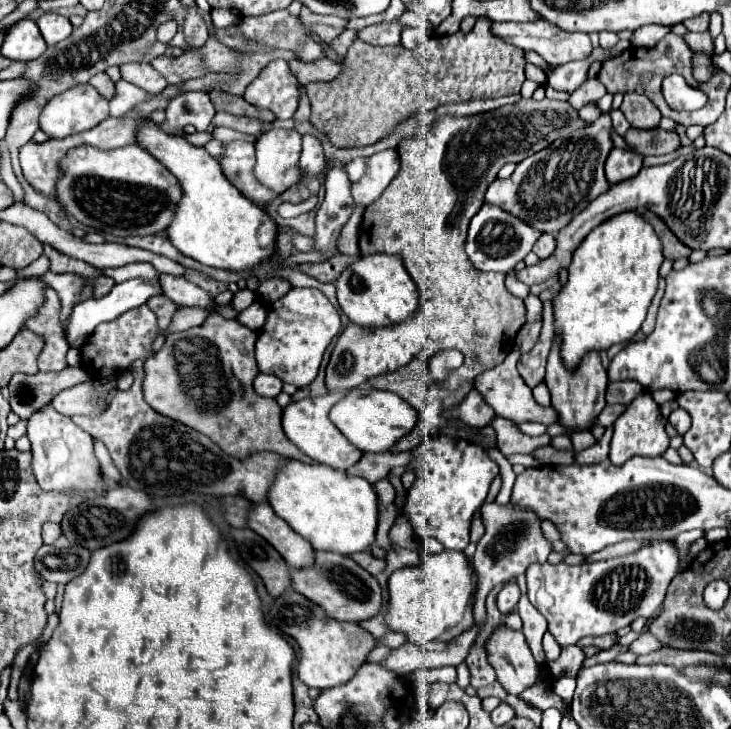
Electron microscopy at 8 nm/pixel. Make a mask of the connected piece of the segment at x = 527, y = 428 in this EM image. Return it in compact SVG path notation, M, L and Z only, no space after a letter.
M529 421L529 423L521 423L519 427L521 427L522 433L531 436L539 436L545 434L547 431L546 425L537 422L531 422L531 421Z

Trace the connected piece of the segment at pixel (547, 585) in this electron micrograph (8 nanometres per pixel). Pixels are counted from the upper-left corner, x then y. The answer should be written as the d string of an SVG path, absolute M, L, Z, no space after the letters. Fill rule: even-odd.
M651 541L641 547L637 553L607 559L591 565L529 565L527 569L527 595L531 595L533 607L547 619L549 633L557 639L561 647L575 645L583 637L599 637L607 633L615 633L621 627L631 625L637 617L649 619L663 603L667 595L667 587L671 579L681 571L679 549L673 541ZM639 569L647 577L647 585L639 585Z

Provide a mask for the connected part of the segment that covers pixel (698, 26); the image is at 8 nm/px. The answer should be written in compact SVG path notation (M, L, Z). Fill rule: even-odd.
M701 13L693 19L685 19L683 25L689 29L689 31L705 31L709 27L709 13Z

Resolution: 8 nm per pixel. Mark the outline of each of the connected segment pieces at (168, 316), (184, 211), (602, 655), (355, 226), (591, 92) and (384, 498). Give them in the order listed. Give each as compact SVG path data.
M157 295L157 297L149 299L149 307L157 315L157 319L159 319L159 329L161 331L167 329L169 323L171 323L171 319L173 319L173 315L175 315L175 311L177 311L177 305L169 297Z
M153 123L145 125L139 137L139 145L179 177L183 199L177 205L177 213L167 235L183 255L203 265L227 271L249 271L273 257L277 241L275 219L265 209L243 197L203 147L193 147L177 135L165 135Z
M616 643L609 650L600 651L592 657L586 658L585 661L583 662L583 665L581 666L581 669L591 667L598 663L606 663L613 661L620 653L627 651L628 647Z
M355 207L349 225L345 225L345 229L343 229L343 233L341 233L341 253L347 253L347 255L359 255L357 233L359 233L361 217L363 217L363 209L361 209L361 207Z
M587 79L581 87L577 87L571 97L569 97L569 103L575 107L575 109L581 109L585 103L589 101L597 101L605 95L605 87L597 81L597 79Z
M381 479L373 487L375 487L377 495L379 495L381 507L387 507L387 505L391 505L395 501L395 489L393 489L393 485L391 485L389 479Z

